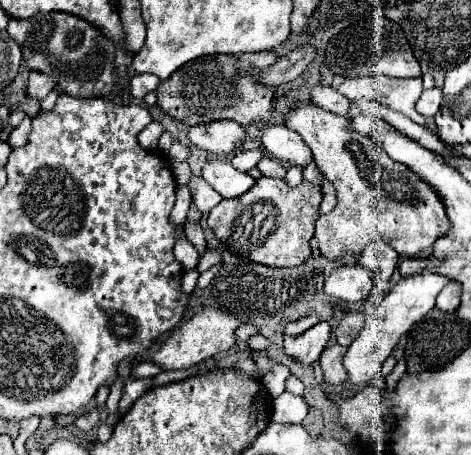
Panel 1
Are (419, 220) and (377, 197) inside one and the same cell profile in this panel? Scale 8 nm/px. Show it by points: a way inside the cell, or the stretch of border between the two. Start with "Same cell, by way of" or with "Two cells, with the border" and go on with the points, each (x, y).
Same cell, by way of (399, 208)

